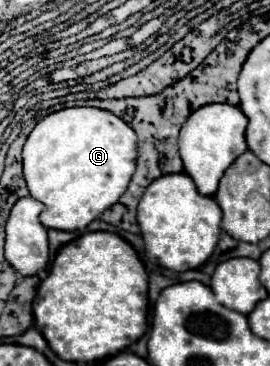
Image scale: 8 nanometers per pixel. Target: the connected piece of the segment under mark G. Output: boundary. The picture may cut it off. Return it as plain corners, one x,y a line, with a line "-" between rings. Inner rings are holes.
64,108
48,114
34,126
22,150
24,180
30,190
30,196
46,206
46,210
40,214
42,224
46,228
64,232
86,228
104,210
114,206
126,192
128,182
136,170
136,158
136,134
116,114
98,108

